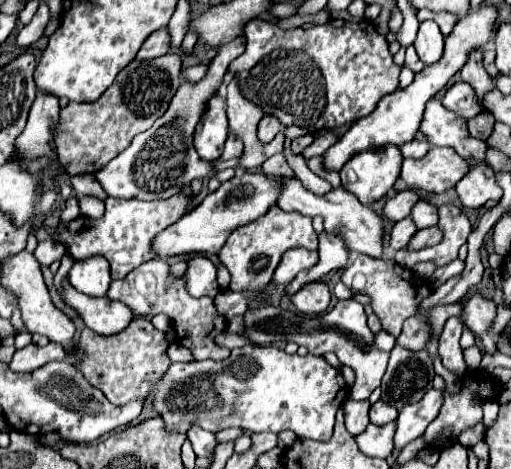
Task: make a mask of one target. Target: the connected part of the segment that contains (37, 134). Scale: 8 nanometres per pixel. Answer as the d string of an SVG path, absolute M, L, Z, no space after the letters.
M39 90L31 106L27 126L23 134L17 138L17 156L21 156L21 160L35 160L41 156L51 156L51 160L55 160L49 142L55 138L51 126L57 122L57 116L59 98Z

